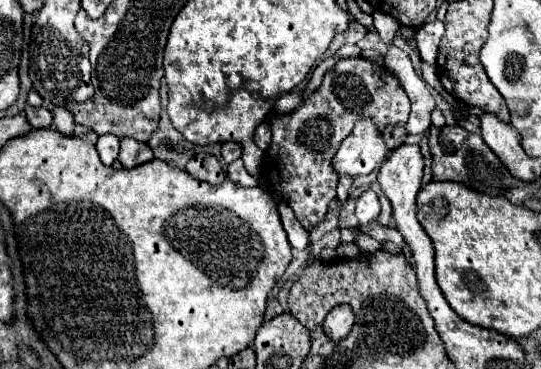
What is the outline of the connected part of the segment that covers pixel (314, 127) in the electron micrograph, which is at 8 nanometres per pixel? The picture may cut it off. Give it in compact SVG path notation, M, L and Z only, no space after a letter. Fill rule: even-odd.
M357 57L339 59L335 67L325 73L321 85L305 97L303 105L291 113L273 115L273 121L269 121L273 141L265 151L265 169L261 175L273 183L299 223L311 231L323 221L331 203L331 189L337 187L339 181L331 171L331 159L341 141L353 131L355 121L371 119L379 133L383 133L389 125L407 121L409 105L409 97L399 79L385 65L367 61L367 69L363 69Z

